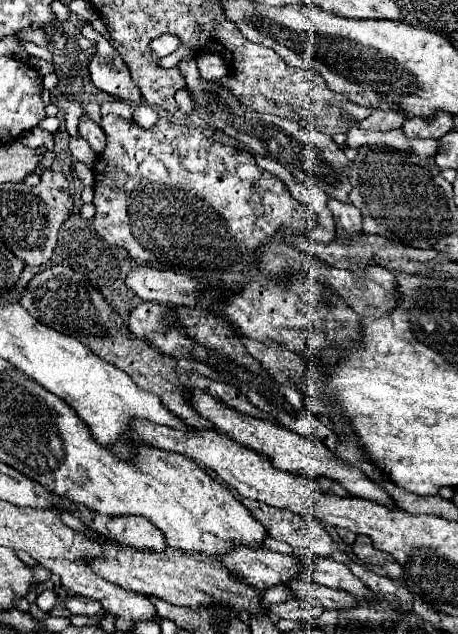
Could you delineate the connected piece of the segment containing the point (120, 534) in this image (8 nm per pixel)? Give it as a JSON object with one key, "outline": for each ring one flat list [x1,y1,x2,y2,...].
{"outline":[[113,516,107,522,109,536,123,546,131,546,137,550,149,552,165,552,165,538,163,534,145,518,127,518,127,516]]}

